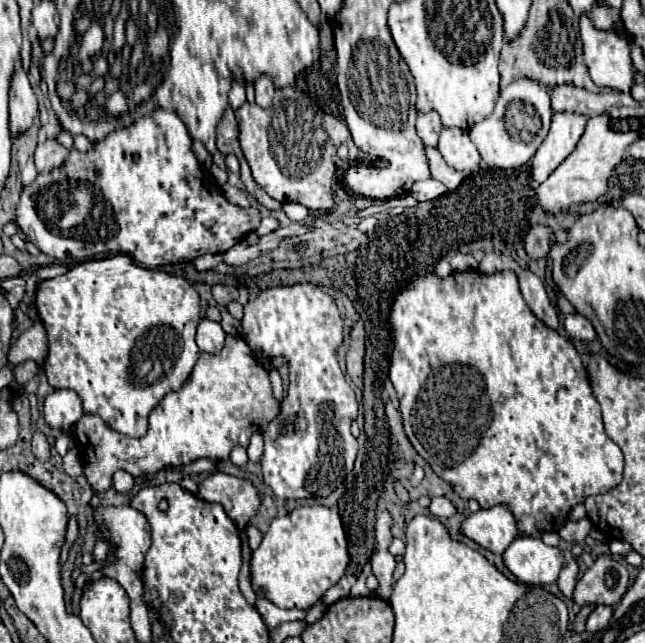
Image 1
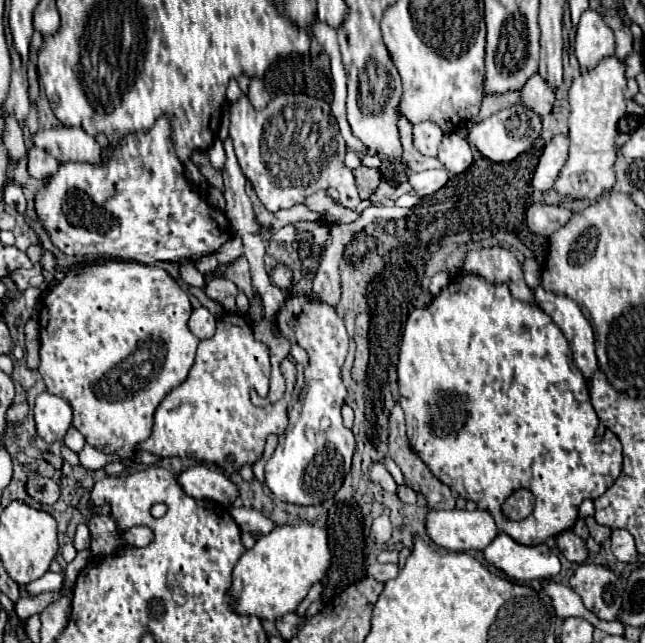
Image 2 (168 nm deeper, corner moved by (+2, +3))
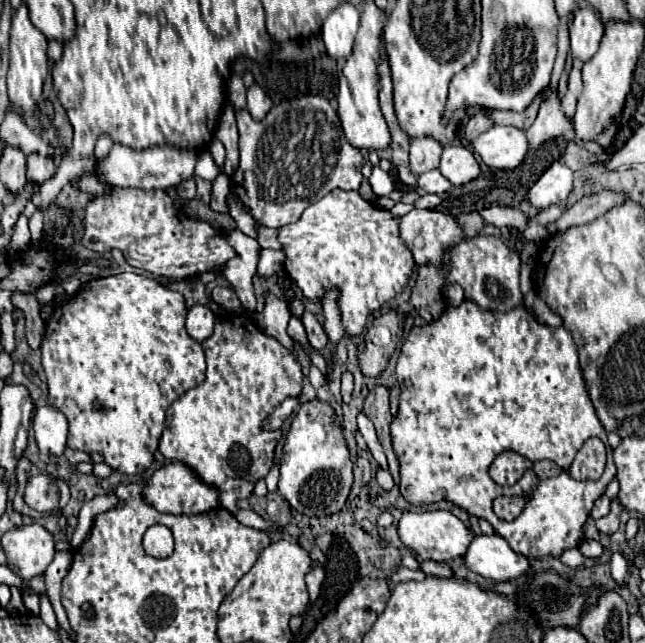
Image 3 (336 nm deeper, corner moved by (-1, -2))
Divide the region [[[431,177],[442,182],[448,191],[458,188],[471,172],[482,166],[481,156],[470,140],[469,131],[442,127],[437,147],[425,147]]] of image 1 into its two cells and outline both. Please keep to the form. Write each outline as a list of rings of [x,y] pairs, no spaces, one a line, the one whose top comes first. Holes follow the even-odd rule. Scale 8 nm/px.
[[[442,127],[440,131],[438,150],[452,168],[471,174],[482,166],[481,156],[475,144],[470,140],[469,131],[461,128]]]
[[[425,147],[425,149],[429,160],[431,177],[442,182],[448,188],[448,191],[454,191],[455,188],[458,188],[468,174],[452,168],[452,166],[446,163],[438,147]]]

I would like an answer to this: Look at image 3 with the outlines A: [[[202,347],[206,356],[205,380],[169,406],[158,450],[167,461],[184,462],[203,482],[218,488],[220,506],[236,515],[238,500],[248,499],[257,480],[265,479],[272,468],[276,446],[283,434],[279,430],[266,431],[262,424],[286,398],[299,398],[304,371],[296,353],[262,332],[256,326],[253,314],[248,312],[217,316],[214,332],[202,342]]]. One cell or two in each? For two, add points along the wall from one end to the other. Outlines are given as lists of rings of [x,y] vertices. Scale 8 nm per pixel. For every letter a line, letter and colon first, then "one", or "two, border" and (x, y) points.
A: one

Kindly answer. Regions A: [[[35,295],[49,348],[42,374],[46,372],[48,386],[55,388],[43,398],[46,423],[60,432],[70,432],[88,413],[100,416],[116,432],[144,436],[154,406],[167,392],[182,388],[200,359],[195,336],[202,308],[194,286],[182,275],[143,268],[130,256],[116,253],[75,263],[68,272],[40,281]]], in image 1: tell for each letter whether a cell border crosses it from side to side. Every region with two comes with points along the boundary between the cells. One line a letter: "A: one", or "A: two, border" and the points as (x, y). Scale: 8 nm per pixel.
A: two, border (55, 389), (72, 389), (80, 397), (85, 412)

